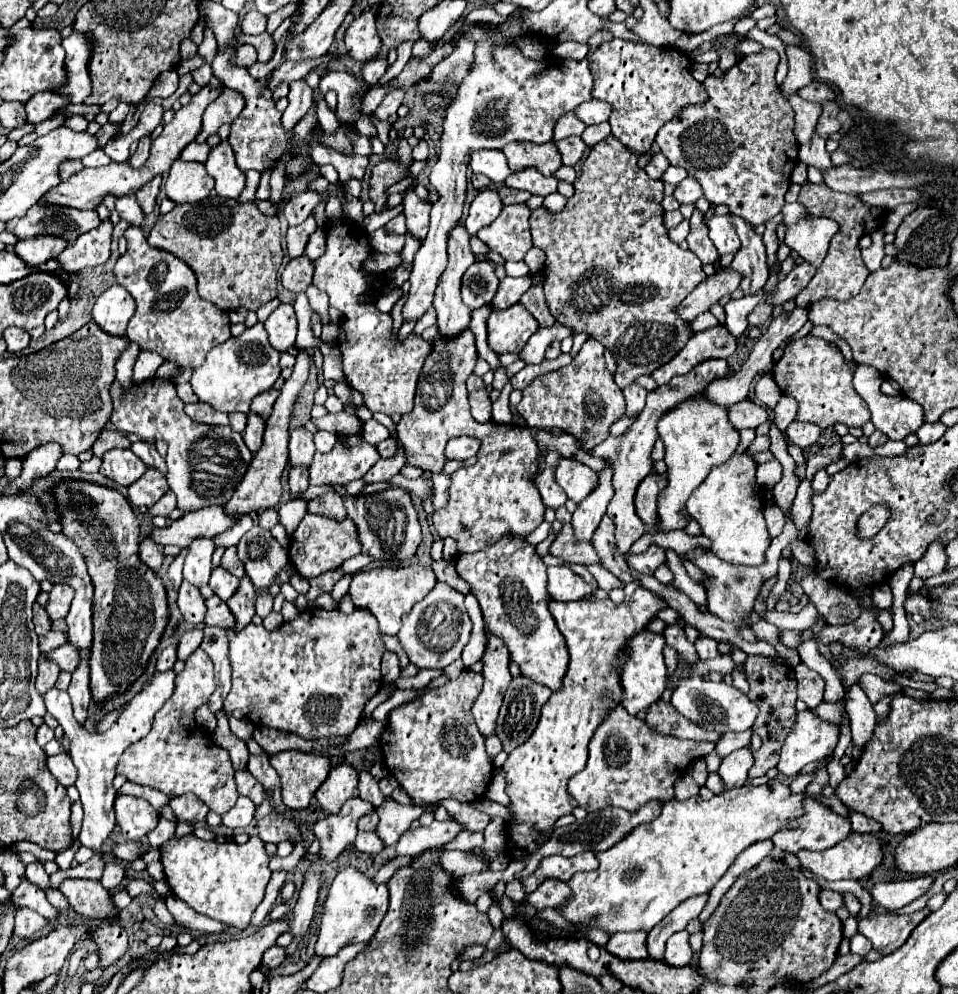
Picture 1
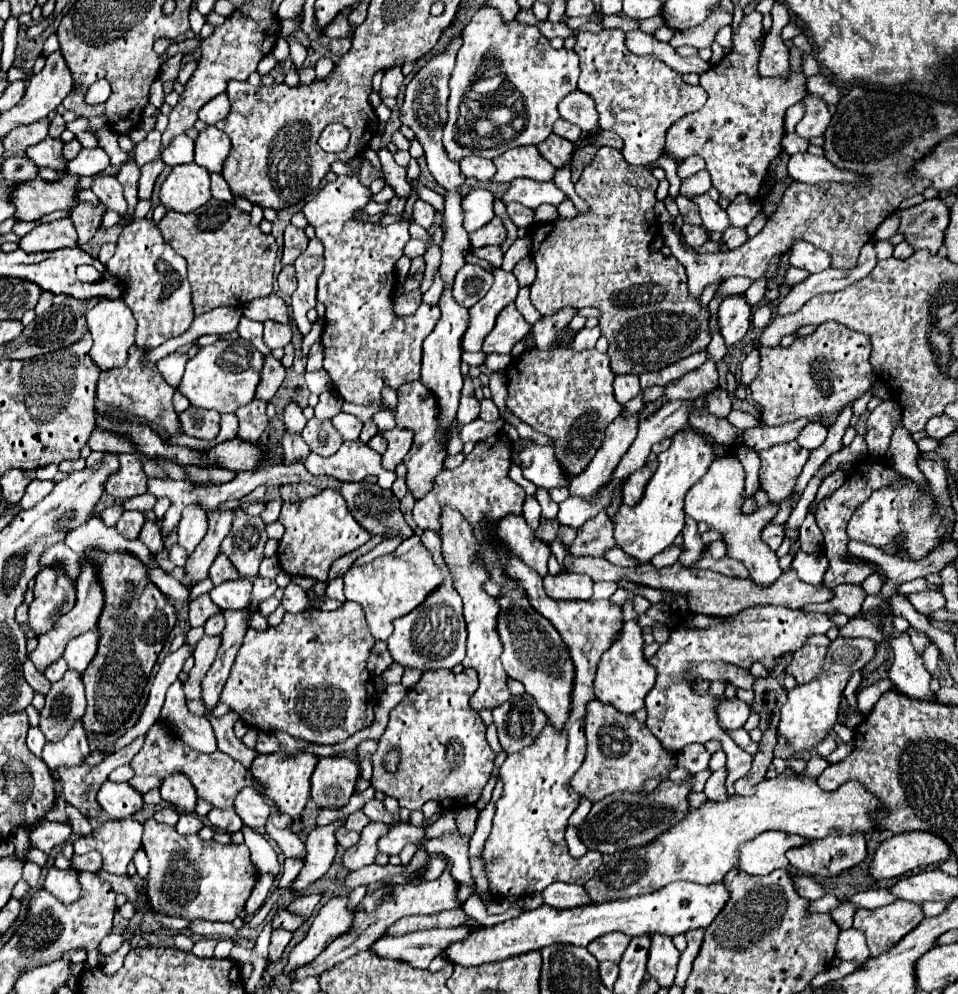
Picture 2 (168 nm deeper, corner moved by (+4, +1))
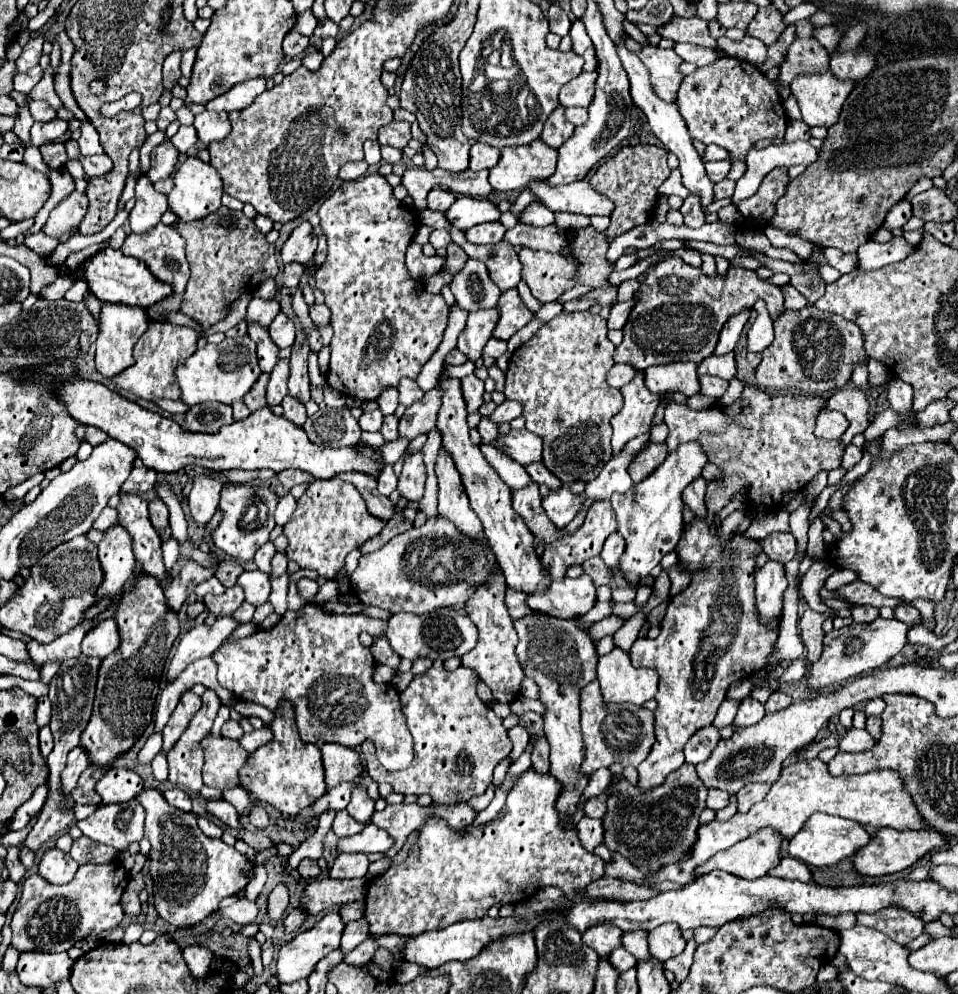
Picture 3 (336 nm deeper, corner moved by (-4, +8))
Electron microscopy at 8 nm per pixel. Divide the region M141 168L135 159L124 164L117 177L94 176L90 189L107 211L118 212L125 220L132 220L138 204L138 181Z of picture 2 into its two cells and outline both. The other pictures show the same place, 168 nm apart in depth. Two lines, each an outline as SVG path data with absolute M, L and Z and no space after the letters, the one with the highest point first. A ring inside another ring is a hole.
M131 159L124 164L117 180L122 184L124 190L124 196L127 202L127 211L122 215L125 220L132 220L135 207L138 204L138 181L141 176L141 168L136 165L135 159Z
M94 176L92 192L98 197L99 202L104 204L107 211L118 212L121 216L127 211L127 202L124 196L122 184L114 176Z

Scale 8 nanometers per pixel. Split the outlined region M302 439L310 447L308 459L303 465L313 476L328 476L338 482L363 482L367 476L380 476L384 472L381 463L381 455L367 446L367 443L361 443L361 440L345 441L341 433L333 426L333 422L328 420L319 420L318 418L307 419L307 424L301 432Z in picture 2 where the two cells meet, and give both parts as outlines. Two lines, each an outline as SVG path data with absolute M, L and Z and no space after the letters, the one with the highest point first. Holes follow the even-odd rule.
M315 417L307 419L307 424L304 425L301 436L310 447L310 453L322 457L335 454L345 441L330 419L319 420Z
M344 441L332 456L322 457L310 453L303 465L313 476L328 476L338 482L363 482L367 476L380 476L384 472L381 455L361 443Z

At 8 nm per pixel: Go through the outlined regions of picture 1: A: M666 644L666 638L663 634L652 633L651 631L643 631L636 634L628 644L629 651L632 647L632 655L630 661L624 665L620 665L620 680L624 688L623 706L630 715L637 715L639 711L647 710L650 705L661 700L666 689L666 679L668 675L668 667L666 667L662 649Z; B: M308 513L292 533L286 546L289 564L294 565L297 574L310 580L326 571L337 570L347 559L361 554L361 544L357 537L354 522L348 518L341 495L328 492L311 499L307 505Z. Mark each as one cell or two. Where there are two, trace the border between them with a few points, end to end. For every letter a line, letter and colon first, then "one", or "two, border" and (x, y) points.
A: one
B: two, border (308, 513), (321, 514), (335, 520), (347, 518)

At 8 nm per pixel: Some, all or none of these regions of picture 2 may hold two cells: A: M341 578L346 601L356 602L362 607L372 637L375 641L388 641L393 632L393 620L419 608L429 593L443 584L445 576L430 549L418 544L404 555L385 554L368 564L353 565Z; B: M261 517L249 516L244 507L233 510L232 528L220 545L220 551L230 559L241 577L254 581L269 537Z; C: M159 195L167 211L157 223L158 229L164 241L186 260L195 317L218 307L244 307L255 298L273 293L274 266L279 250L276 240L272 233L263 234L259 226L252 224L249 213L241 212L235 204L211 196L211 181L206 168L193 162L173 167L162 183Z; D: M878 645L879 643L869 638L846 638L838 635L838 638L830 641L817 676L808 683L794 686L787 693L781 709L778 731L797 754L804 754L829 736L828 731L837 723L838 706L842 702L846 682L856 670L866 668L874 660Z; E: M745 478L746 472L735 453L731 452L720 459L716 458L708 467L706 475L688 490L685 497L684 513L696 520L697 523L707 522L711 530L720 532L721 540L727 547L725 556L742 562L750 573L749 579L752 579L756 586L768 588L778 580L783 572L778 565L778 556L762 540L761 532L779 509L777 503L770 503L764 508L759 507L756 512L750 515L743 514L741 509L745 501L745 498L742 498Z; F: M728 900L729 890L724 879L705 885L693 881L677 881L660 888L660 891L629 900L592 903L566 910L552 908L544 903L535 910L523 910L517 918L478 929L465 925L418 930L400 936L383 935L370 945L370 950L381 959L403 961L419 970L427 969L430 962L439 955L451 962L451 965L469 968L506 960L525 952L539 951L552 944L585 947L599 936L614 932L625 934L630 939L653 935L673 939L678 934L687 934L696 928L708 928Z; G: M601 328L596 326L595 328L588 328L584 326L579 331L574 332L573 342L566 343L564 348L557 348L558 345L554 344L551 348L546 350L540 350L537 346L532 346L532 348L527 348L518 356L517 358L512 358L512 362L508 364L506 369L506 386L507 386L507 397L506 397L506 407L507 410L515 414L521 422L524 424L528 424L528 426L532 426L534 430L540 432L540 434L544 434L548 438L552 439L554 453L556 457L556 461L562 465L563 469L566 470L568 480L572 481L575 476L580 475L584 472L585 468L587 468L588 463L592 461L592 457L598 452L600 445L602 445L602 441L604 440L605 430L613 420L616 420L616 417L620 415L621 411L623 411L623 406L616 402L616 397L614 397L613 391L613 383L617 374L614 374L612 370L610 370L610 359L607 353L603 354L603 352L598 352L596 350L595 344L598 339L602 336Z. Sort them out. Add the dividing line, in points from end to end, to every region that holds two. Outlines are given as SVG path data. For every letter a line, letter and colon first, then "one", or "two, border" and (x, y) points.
A: one
B: one
C: two, border (212, 198), (202, 206), (187, 213), (181, 213), (173, 209), (167, 211)
D: one
E: one
F: two, border (471, 929), (462, 939), (450, 943), (441, 954)
G: two, border (568, 345), (577, 351), (595, 347)

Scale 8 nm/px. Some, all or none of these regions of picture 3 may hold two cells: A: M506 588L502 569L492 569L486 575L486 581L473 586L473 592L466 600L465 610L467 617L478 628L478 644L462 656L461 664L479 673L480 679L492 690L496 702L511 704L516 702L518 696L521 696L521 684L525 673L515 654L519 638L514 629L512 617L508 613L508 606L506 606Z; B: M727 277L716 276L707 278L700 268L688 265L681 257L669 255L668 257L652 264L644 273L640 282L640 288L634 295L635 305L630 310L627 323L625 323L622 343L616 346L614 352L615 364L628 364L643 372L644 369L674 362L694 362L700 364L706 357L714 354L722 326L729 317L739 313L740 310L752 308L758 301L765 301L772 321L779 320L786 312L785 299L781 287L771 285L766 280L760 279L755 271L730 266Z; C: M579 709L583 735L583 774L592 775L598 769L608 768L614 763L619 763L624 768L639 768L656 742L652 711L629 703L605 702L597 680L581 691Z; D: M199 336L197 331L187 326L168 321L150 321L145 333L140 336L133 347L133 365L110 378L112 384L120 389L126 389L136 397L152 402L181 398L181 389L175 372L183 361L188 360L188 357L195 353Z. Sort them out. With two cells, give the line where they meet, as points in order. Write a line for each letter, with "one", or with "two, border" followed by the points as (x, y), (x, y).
A: one
B: one
C: one
D: one

